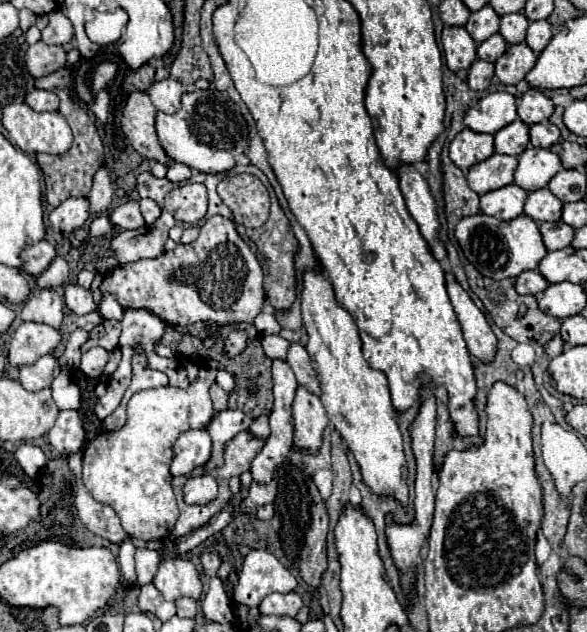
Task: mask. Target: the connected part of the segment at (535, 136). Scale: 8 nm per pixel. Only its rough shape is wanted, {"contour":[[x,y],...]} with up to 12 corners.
{"contour":[[548,121],[530,127],[534,147],[552,147],[560,129]]}

